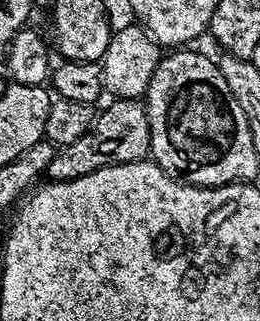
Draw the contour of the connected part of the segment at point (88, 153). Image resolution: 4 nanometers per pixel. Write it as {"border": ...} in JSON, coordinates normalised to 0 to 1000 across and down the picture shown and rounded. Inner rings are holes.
{"border":[[[438,305],[435,324],[369,361],[342,408],[296,439],[238,455],[181,514],[169,542],[192,561],[231,564],[319,551],[400,520],[512,508],[573,483],[573,368],[542,308]]]}

